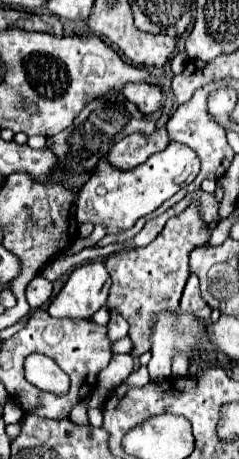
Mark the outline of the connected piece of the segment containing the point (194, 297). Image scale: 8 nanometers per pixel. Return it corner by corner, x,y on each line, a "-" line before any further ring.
189,276
185,290
183,290
183,298
181,298
181,310
191,310
191,314
199,314
199,318
203,318
205,322
209,320
211,314
211,306
207,306
207,302
201,298
199,292
199,278

